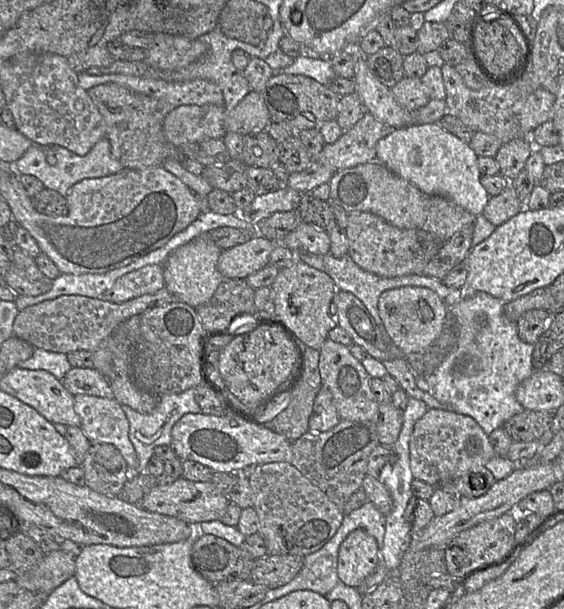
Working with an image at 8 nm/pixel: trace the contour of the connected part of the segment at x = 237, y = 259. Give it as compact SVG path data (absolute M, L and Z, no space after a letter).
M254 236L249 241L223 250L217 263L217 268L224 279L246 279L268 264L269 256L277 245L264 237Z

